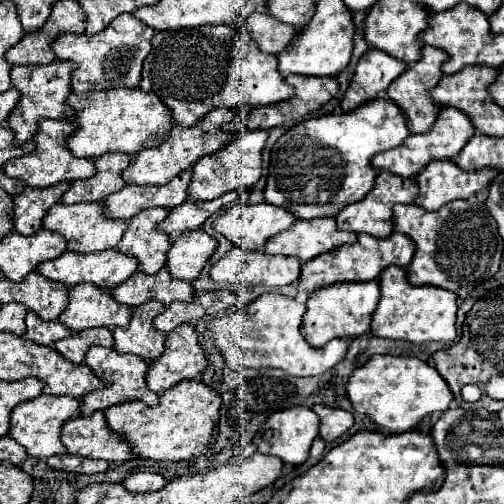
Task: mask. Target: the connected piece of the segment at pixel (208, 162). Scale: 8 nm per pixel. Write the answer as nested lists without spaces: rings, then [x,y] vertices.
[[[248,131],[234,137],[224,149],[202,157],[192,167],[192,181],[188,187],[188,199],[192,201],[210,201],[232,189],[248,189],[260,179],[262,165],[262,147],[268,139],[266,131]]]

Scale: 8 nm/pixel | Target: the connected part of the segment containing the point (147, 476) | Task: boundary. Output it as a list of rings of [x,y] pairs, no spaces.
[[[134,473],[122,485],[132,493],[148,493],[162,489],[166,485],[166,479],[158,473]]]

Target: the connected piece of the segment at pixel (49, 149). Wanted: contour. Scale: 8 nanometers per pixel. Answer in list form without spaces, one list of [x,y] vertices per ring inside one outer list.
[[[46,119],[38,125],[36,135],[32,137],[32,141],[36,143],[36,149],[24,157],[12,159],[2,167],[2,173],[14,179],[24,181],[28,187],[34,189],[44,189],[44,187],[52,187],[56,183],[62,181],[74,181],[74,179],[88,179],[96,173],[94,161],[92,159],[76,159],[66,145],[66,135],[70,133],[70,123],[66,119]]]

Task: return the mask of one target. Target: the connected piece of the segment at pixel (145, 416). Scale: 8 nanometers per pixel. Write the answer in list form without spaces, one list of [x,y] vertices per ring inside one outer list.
[[[180,381],[160,395],[156,407],[130,401],[104,411],[108,427],[118,433],[138,457],[154,461],[186,461],[206,453],[220,419],[220,397],[200,381]]]

